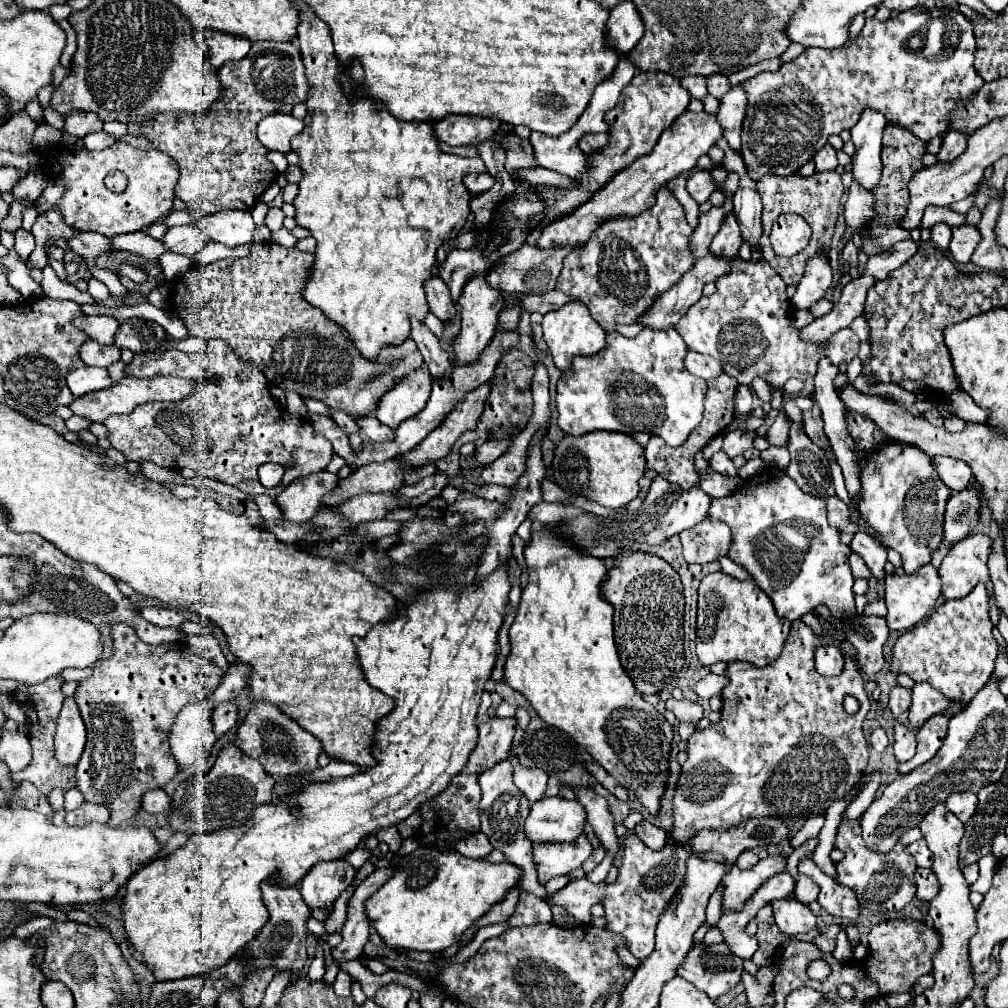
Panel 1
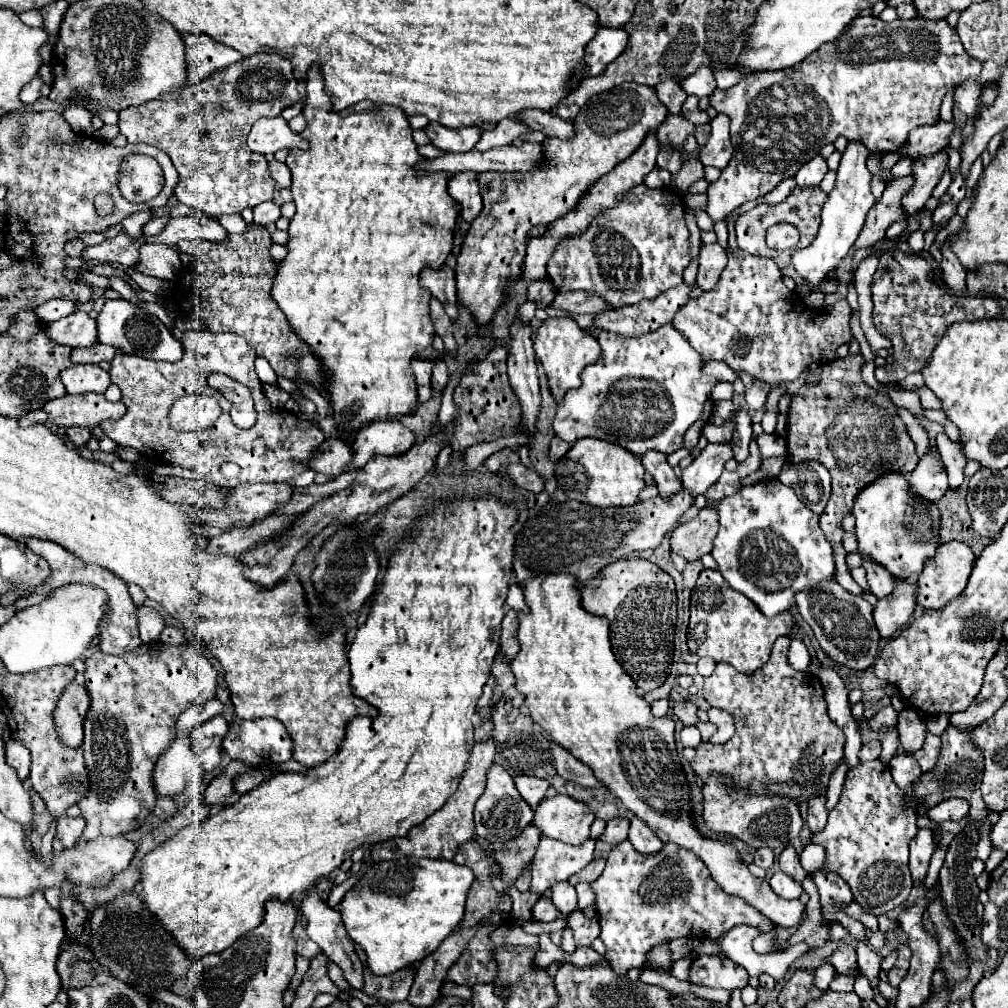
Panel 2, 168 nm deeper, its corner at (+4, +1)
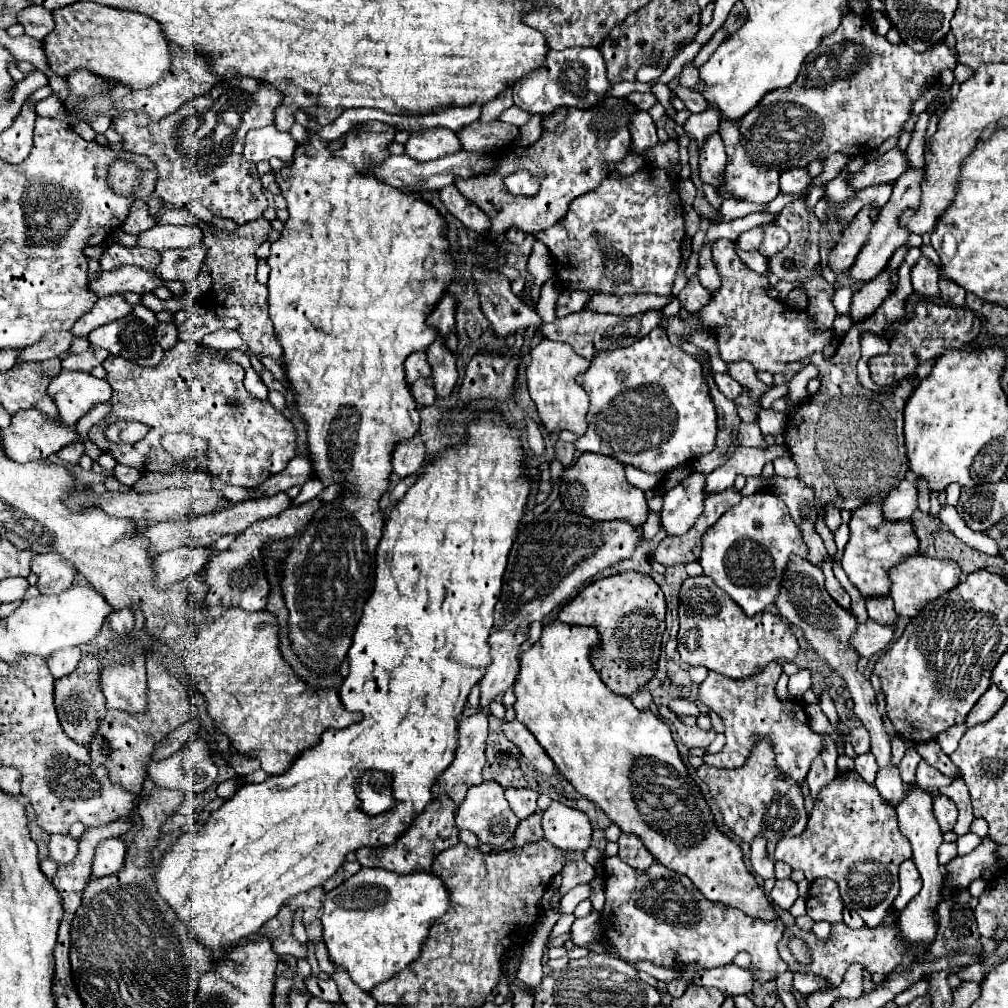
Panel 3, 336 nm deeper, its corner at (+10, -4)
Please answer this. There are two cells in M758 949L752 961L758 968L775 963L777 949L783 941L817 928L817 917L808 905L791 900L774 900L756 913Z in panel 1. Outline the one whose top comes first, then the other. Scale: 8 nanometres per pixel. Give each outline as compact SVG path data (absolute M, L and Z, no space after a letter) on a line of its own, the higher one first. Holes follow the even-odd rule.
M795 898L791 900L774 900L774 921L781 934L795 937L800 934L809 934L817 928L817 917L808 905L799 903Z
M771 904L765 905L756 913L756 922L758 924L756 937L759 946L753 954L752 961L758 968L761 968L775 963L777 949L780 948L783 941L790 939L790 936L779 932Z

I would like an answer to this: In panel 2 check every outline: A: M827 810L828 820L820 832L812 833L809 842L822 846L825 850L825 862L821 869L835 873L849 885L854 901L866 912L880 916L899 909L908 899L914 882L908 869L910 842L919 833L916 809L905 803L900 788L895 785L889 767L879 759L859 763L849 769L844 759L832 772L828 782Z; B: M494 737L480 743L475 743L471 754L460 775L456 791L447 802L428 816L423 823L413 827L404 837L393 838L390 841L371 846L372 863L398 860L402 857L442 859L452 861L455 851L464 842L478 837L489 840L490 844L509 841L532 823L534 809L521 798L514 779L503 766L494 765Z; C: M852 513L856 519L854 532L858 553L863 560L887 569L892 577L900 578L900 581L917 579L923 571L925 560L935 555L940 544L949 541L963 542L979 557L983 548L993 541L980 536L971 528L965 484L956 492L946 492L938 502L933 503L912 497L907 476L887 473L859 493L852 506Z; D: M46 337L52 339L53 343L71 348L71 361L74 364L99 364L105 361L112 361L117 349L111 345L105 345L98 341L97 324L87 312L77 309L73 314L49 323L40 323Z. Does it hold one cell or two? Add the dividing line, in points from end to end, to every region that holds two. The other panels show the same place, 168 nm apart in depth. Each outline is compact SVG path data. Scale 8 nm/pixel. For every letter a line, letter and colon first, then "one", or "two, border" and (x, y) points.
A: two, border (850, 769), (845, 774), (838, 800), (830, 811)
B: two, border (493, 765), (486, 771), (483, 790), (474, 802), (472, 819), (475, 836)
C: two, border (936, 503), (939, 513), (938, 541), (940, 543)
D: two, border (98, 341), (88, 346), (71, 349)

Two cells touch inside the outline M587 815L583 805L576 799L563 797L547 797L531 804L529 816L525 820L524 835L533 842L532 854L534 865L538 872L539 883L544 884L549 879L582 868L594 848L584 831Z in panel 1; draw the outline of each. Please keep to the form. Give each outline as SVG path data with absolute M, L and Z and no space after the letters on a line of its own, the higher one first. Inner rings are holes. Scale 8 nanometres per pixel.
M547 797L531 804L524 835L533 843L561 843L577 839L584 831L587 815L576 799Z
M581 833L571 842L533 843L532 854L534 865L538 872L539 883L544 884L549 879L582 868L594 848L589 837Z

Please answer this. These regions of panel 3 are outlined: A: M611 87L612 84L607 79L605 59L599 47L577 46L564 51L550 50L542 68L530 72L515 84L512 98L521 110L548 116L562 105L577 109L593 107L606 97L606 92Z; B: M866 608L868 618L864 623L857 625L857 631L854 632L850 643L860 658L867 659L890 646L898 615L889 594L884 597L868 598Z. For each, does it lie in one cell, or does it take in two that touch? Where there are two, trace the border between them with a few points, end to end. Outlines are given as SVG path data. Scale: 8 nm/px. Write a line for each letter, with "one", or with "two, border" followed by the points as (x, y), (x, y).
A: one
B: two, border (868, 618), (882, 625), (894, 626)

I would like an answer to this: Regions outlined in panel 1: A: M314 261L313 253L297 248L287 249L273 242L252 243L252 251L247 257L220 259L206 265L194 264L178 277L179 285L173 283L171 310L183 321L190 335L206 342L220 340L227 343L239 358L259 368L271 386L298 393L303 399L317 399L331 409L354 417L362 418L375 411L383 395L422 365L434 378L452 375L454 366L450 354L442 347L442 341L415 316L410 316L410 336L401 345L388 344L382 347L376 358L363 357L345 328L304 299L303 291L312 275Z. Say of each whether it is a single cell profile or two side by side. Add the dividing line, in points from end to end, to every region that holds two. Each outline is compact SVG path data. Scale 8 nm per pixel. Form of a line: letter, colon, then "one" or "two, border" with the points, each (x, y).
A: two, border (410, 336), (416, 344), (422, 364)

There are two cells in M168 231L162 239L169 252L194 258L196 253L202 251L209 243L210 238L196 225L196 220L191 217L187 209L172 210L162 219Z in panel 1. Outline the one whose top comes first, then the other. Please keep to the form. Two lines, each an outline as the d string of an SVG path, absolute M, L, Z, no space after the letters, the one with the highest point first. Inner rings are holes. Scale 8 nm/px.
M186 208L175 211L172 210L169 215L162 219L162 221L164 221L165 225L167 225L167 228L172 226L196 224L196 220L191 217L191 213L189 213Z
M196 224L168 227L162 239L169 252L194 258L209 243L210 238Z

